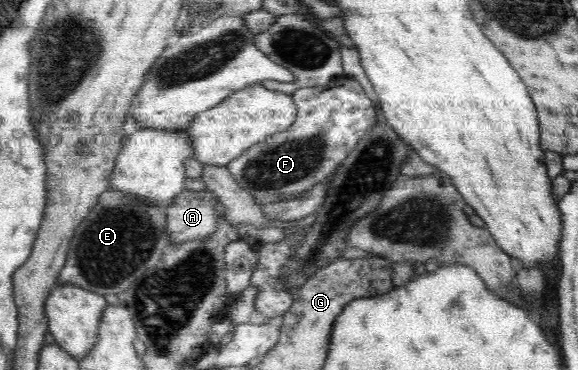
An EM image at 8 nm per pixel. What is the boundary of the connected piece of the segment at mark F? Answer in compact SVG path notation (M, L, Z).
M356 80L343 81L344 85L316 85L298 89L293 96L297 108L297 119L289 129L274 133L264 141L246 149L241 157L234 159L228 166L230 175L238 185L249 193L256 203L268 205L282 199L300 197L316 184L326 182L335 173L336 169L350 156L354 147L362 137L370 132L376 125L376 110L374 104L366 96L365 89Z

